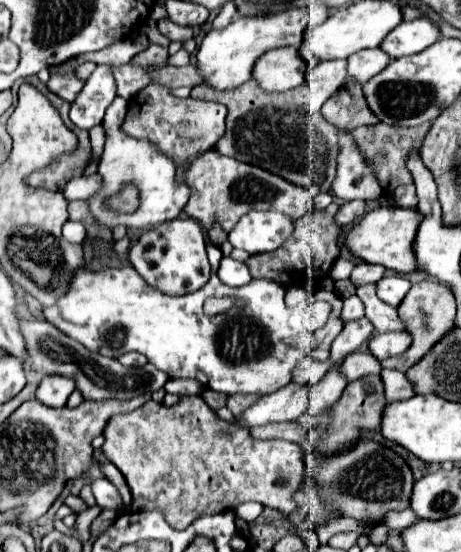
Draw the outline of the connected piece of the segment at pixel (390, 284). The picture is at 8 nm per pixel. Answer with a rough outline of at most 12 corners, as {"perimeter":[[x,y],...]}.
{"perimeter":[[384,276],[376,284],[378,298],[398,306],[410,280]]}

